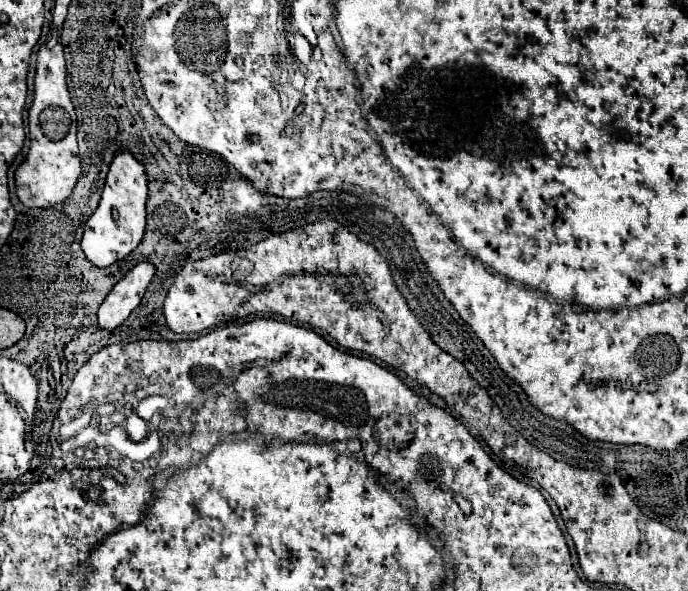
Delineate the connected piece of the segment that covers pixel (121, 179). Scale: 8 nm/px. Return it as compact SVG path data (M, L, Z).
M118 151L110 165L100 205L90 215L84 227L82 251L86 253L88 261L92 261L96 267L108 267L124 259L142 241L146 225L146 211L144 211L146 197L148 197L148 181L144 167L128 151Z

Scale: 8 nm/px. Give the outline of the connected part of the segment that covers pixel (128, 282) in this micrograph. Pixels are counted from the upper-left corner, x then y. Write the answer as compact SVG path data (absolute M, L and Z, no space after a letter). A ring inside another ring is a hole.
M138 263L132 267L108 293L98 309L98 325L102 329L114 329L140 305L150 281L154 277L154 265Z

